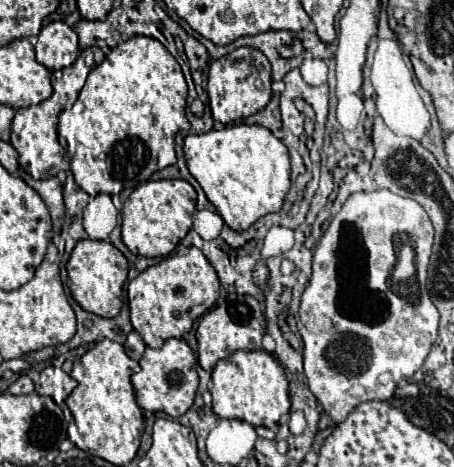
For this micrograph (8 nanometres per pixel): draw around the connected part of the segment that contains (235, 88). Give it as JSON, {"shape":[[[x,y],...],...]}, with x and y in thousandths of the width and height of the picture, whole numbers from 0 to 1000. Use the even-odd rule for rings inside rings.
{"shape":[[[526,101],[513,113],[465,135],[456,199],[474,259],[500,268],[535,251],[548,251],[575,238],[597,212],[597,135],[562,101]],[[566,173],[579,178],[579,195],[566,191]]]}

